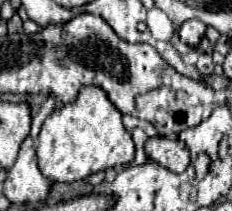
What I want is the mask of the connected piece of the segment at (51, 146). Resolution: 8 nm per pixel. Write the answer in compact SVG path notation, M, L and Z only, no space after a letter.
M83 86L73 104L55 108L43 122L37 138L37 164L45 178L53 182L77 182L113 166L133 160L135 146L131 132L121 122L121 112L99 86Z

